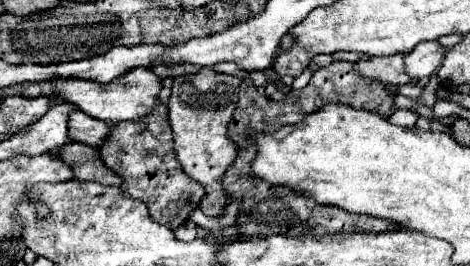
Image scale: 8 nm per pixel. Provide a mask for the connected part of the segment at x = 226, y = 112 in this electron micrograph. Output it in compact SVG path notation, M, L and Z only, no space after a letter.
M202 67L198 73L180 75L172 79L172 95L168 101L168 119L174 133L176 157L192 179L206 187L206 197L202 199L202 213L208 217L218 217L224 213L226 195L222 191L222 175L226 167L236 159L236 145L228 139L226 127L238 103L240 79L236 75L216 73L210 67Z

